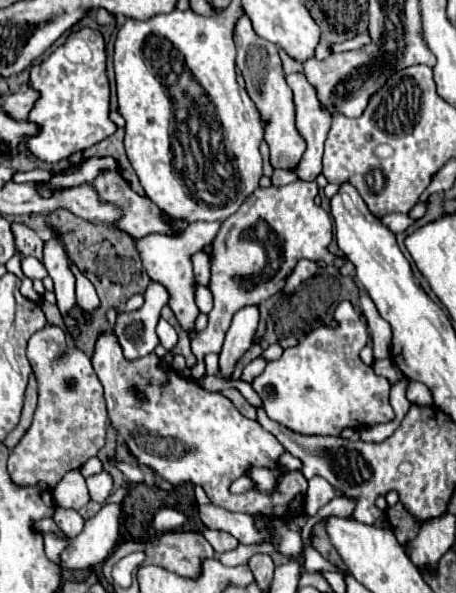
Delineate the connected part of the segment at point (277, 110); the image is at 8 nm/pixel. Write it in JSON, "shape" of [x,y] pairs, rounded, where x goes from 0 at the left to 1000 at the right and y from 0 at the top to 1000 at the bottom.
{"shape":[[[531,27],[518,37],[513,51],[513,71],[518,71],[518,111],[526,115],[535,135],[539,135],[539,155],[561,175],[570,199],[579,206],[579,236],[592,250],[592,277],[596,283],[618,287],[645,287],[667,260],[667,236],[658,233],[649,209],[645,209],[645,172],[640,172],[640,152],[623,135],[618,125],[618,105],[610,94],[610,78],[570,64],[539,27]]]}

